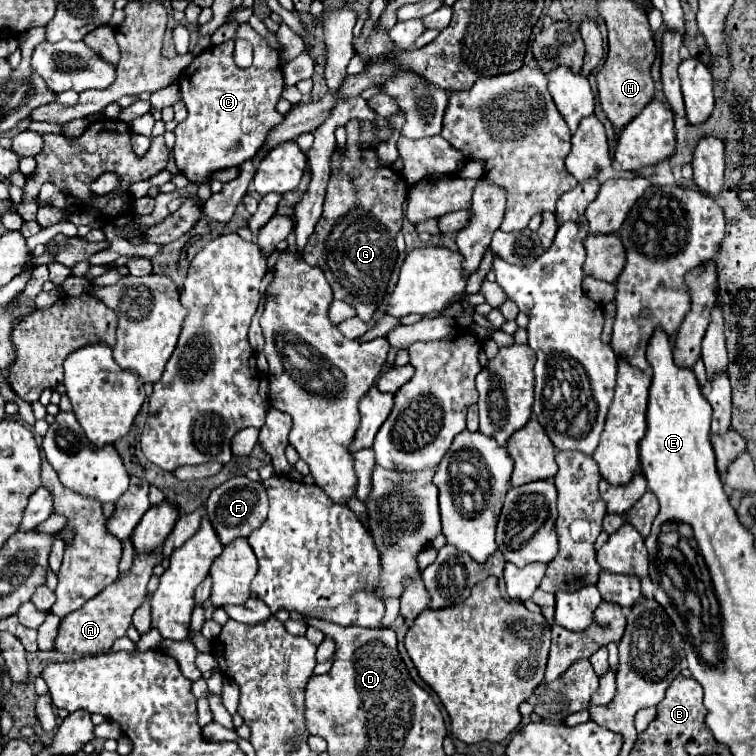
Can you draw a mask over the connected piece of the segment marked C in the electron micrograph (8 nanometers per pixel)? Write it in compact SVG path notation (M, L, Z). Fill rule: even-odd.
M250 24L238 26L236 38L200 52L180 74L180 92L188 108L188 118L174 130L176 144L172 154L178 170L186 174L190 182L204 182L214 170L240 166L250 160L262 148L268 130L282 122L282 114L276 112L282 90L284 78L278 52L272 50ZM238 38L250 40L254 48L254 62L246 70L238 68L232 58Z

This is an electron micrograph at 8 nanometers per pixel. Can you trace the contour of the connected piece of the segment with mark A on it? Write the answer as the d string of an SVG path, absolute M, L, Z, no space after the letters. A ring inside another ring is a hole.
M160 552L138 554L134 558L132 568L126 574L120 574L120 578L114 584L110 584L104 592L96 594L82 608L78 608L76 612L62 618L62 622L58 626L56 640L54 640L54 648L60 650L60 652L66 652L66 654L78 654L78 652L100 654L100 652L108 652L112 648L114 640L126 634L126 630L132 622L134 610L140 606L142 598L146 596L146 584L152 576L152 568L154 568L154 564L160 562L160 558L162 558Z

